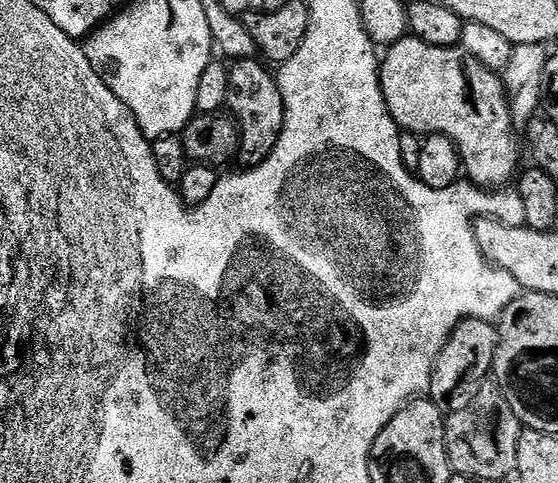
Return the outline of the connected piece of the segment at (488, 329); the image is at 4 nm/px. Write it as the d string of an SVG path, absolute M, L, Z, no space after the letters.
M467 319L460 321L455 331L447 339L447 343L439 351L439 359L431 371L428 400L433 401L442 413L448 415L455 411L463 411L471 399L486 384L487 378L493 371L493 360L497 350L498 326L483 319Z

